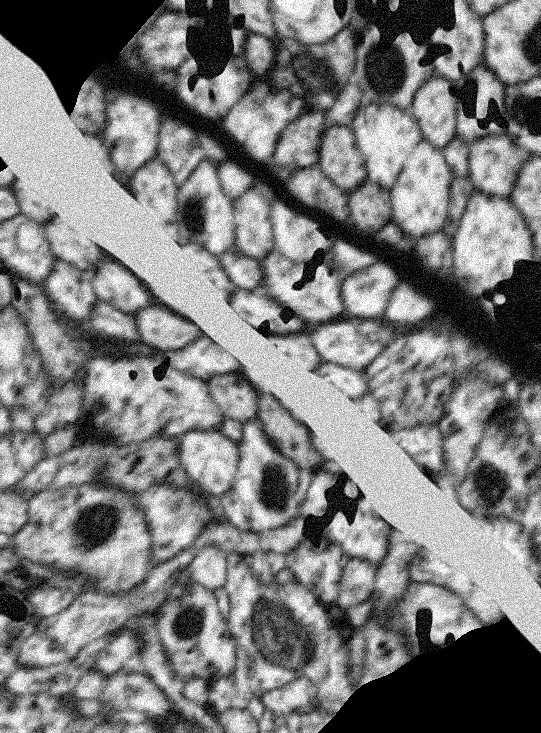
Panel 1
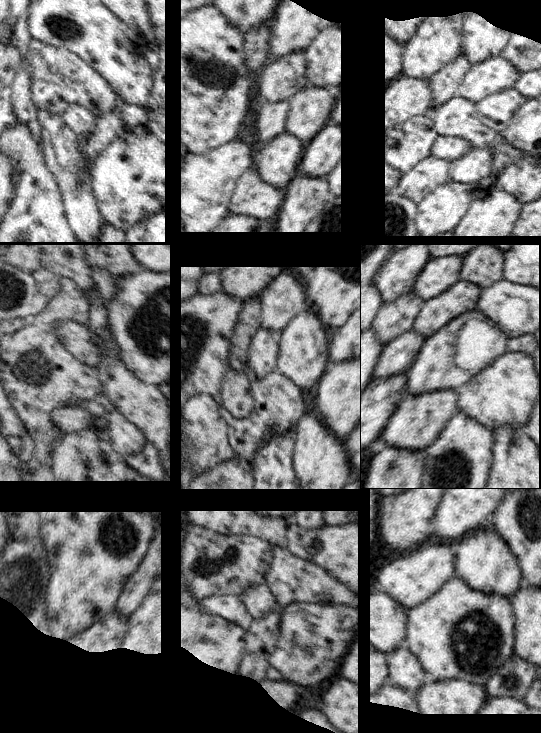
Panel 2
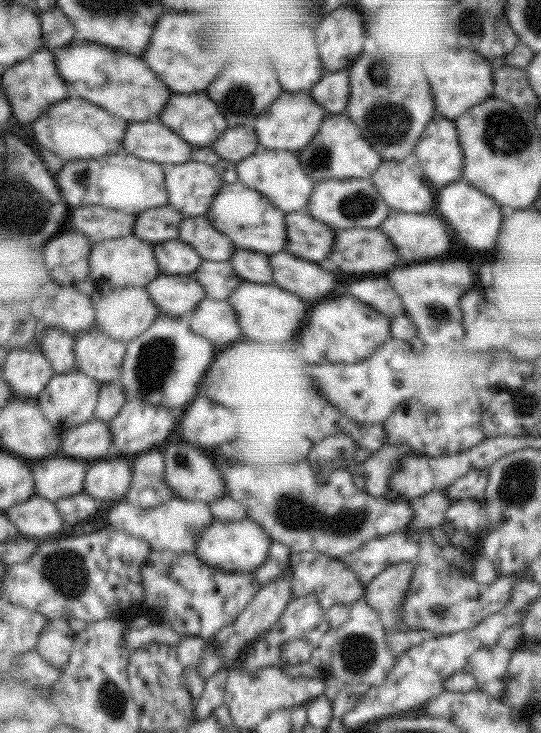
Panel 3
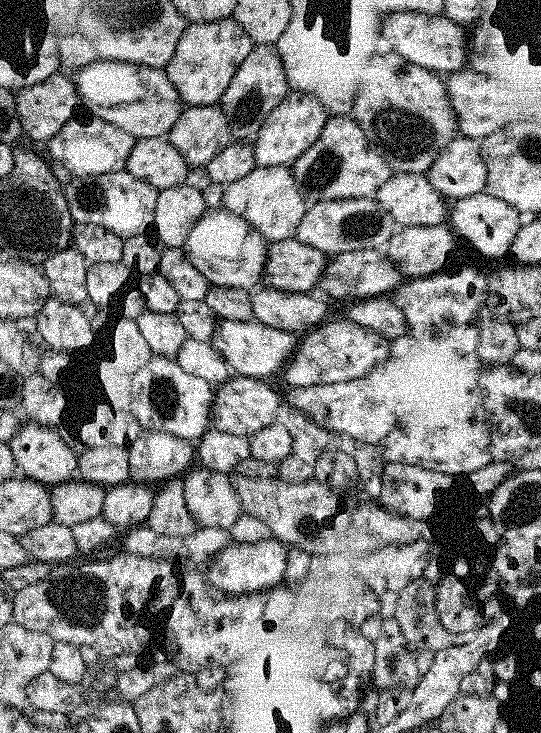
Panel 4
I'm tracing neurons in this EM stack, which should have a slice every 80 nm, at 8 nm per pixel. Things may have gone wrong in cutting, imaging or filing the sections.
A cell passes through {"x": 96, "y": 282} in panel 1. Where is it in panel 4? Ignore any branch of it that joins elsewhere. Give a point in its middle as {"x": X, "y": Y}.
{"x": 73, "y": 504}

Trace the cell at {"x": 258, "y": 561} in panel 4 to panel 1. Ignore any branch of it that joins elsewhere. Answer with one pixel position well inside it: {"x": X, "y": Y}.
{"x": 211, "y": 457}

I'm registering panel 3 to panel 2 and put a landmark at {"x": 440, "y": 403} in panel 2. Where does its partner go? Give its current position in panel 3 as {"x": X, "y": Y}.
{"x": 300, "y": 224}

